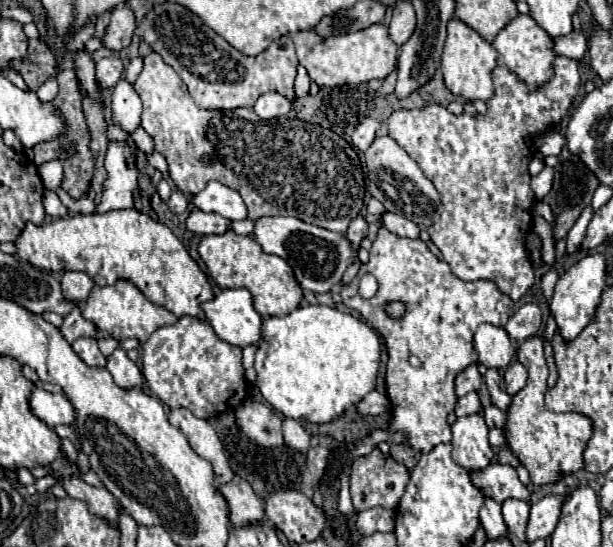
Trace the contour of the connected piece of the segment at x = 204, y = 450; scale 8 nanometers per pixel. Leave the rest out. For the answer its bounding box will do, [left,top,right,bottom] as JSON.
[169,409,233,485]

